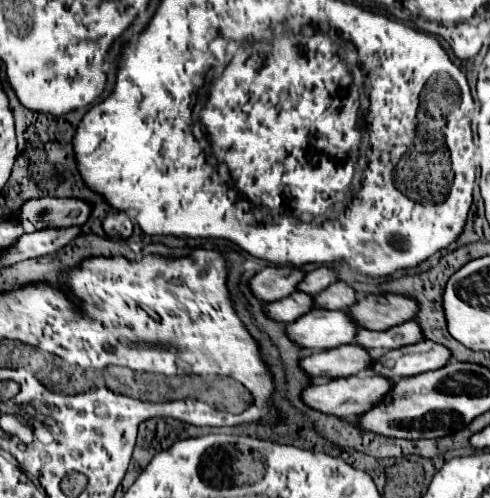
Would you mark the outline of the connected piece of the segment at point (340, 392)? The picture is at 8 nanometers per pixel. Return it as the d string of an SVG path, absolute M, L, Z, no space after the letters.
M362 372L358 376L330 380L328 384L310 384L302 392L302 398L308 406L312 406L324 414L336 414L340 418L348 418L348 416L364 414L364 410L370 410L372 402L376 402L376 398L384 398L384 394L388 394L388 390L392 390L392 382L388 382L386 378L380 378L380 374Z

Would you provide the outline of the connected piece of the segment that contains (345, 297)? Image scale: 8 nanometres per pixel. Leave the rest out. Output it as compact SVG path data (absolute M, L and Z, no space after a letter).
M334 282L326 290L314 296L316 308L330 308L330 310L348 310L348 306L356 304L356 290L346 282Z

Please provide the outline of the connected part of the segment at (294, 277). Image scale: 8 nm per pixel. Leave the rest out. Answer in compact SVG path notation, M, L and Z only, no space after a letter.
M268 266L262 268L250 282L252 292L266 300L266 302L276 302L280 298L286 298L296 292L298 282L304 280L304 270L296 266Z

